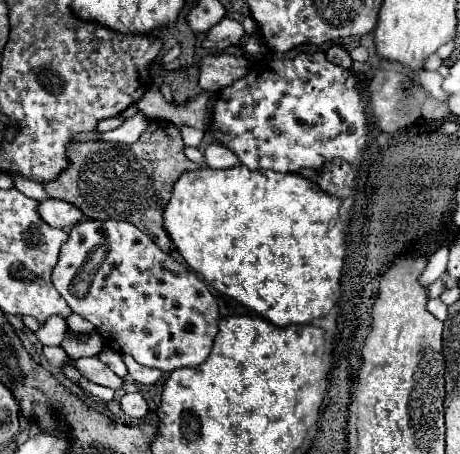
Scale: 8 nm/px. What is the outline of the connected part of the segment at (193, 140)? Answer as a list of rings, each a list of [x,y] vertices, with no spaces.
[[[187,127],[180,128],[180,134],[182,136],[184,145],[191,147],[198,147],[204,137],[203,132]]]

